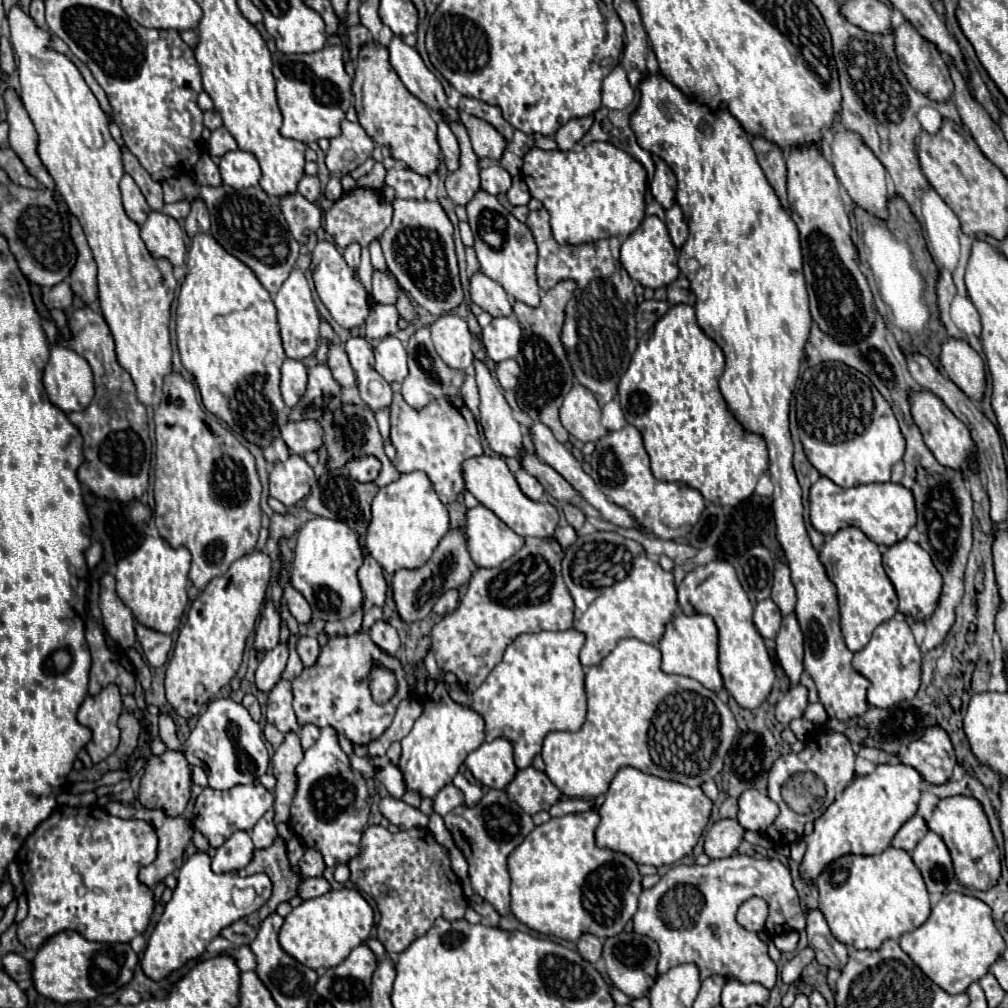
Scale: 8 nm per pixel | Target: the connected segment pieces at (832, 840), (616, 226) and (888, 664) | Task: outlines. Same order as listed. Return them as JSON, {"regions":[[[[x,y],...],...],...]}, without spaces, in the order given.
{"regions":[[[[879,764],[867,776],[855,780],[839,794],[839,798],[815,822],[813,834],[805,836],[807,852],[801,862],[803,874],[813,882],[827,864],[845,854],[881,854],[897,834],[897,830],[917,812],[923,776],[905,764]]],[[[591,142],[579,152],[531,148],[521,168],[529,194],[537,198],[551,216],[551,230],[559,244],[583,244],[611,236],[625,238],[645,216],[647,172],[627,152],[609,142]]],[[[891,618],[877,626],[869,644],[863,650],[855,652],[853,668],[871,682],[867,690],[867,702],[877,708],[889,708],[917,694],[921,674],[921,650],[915,644],[909,626],[905,622],[897,622],[895,618]]]]}

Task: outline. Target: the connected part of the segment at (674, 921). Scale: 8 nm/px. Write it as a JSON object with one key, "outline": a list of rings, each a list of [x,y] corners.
{"outline":[[[729,856],[721,860],[711,860],[707,866],[673,866],[669,872],[659,880],[649,890],[643,890],[639,896],[639,908],[633,916],[635,932],[651,936],[659,948],[661,948],[661,958],[659,958],[659,974],[665,974],[669,968],[683,964],[683,962],[695,962],[701,970],[701,978],[721,974],[721,976],[731,976],[741,982],[757,982],[763,984],[765,988],[773,988],[777,982],[777,966],[767,954],[767,944],[755,934],[743,930],[743,926],[737,924],[735,912],[751,896],[763,898],[769,908],[769,916],[776,921],[776,924],[783,925],[785,931],[795,930],[801,932],[805,930],[805,914],[797,896],[797,890],[793,886],[789,868],[781,864],[777,858],[751,858],[751,856]]]}

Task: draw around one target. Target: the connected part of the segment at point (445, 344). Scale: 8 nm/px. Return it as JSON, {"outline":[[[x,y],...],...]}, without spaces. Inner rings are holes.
{"outline":[[[455,314],[439,316],[431,326],[431,338],[441,360],[457,370],[465,370],[473,364],[473,336],[467,322]]]}

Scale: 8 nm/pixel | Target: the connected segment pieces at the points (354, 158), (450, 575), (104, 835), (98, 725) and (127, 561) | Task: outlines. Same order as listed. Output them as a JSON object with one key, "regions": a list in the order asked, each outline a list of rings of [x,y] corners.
{"regions":[[[[341,122],[341,134],[331,138],[331,146],[325,154],[325,164],[331,174],[325,188],[325,196],[329,200],[339,200],[343,196],[341,180],[359,168],[371,156],[373,148],[373,138],[363,130],[359,122]]],[[[451,528],[435,548],[435,554],[415,570],[397,570],[393,578],[393,598],[397,612],[403,622],[417,622],[431,614],[435,600],[447,592],[449,588],[459,590],[463,584],[471,580],[471,574],[477,570],[475,562],[467,550],[467,538],[463,528]]],[[[59,806],[53,814],[41,822],[33,834],[25,840],[19,852],[19,864],[23,864],[23,884],[29,904],[27,918],[17,926],[19,942],[37,952],[51,936],[63,930],[75,930],[87,940],[95,942],[131,942],[137,934],[143,934],[153,914],[153,892],[137,878],[139,870],[151,864],[157,856],[155,828],[143,820],[123,820],[107,814],[101,806]]],[[[115,684],[105,686],[99,694],[87,696],[77,712],[77,720],[93,732],[91,742],[85,746],[91,760],[97,764],[115,752],[119,744],[117,718],[121,714],[121,696]]],[[[145,538],[137,552],[117,562],[117,594],[121,602],[133,612],[137,622],[143,626],[171,634],[187,608],[187,582],[189,582],[191,554],[187,548],[171,548],[163,538]]]]}

